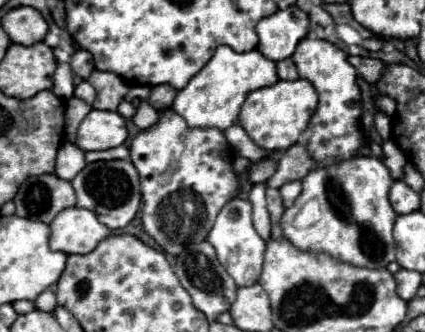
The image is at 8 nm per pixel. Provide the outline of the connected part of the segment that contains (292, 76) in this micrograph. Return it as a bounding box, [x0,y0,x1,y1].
[277,58,299,80]

